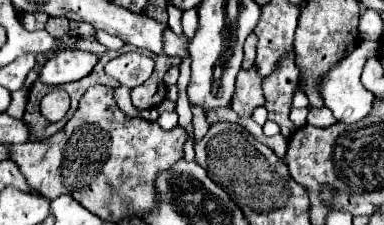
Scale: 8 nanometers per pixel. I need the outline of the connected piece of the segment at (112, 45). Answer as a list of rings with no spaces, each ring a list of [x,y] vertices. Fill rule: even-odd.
[[[97,32],[97,40],[99,40],[105,48],[109,48],[109,50],[119,50],[119,48],[123,46],[121,38],[115,38],[115,36],[105,34],[105,32]]]

